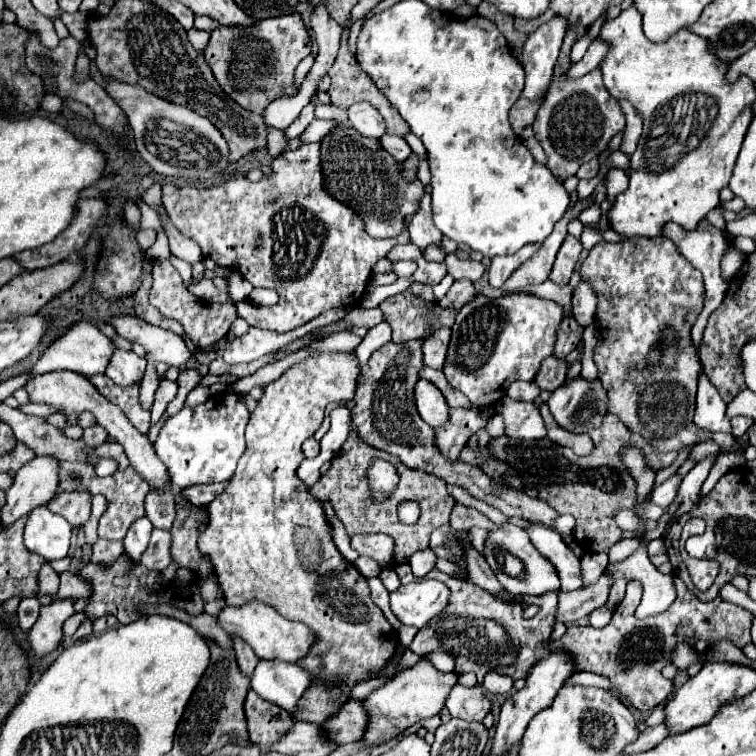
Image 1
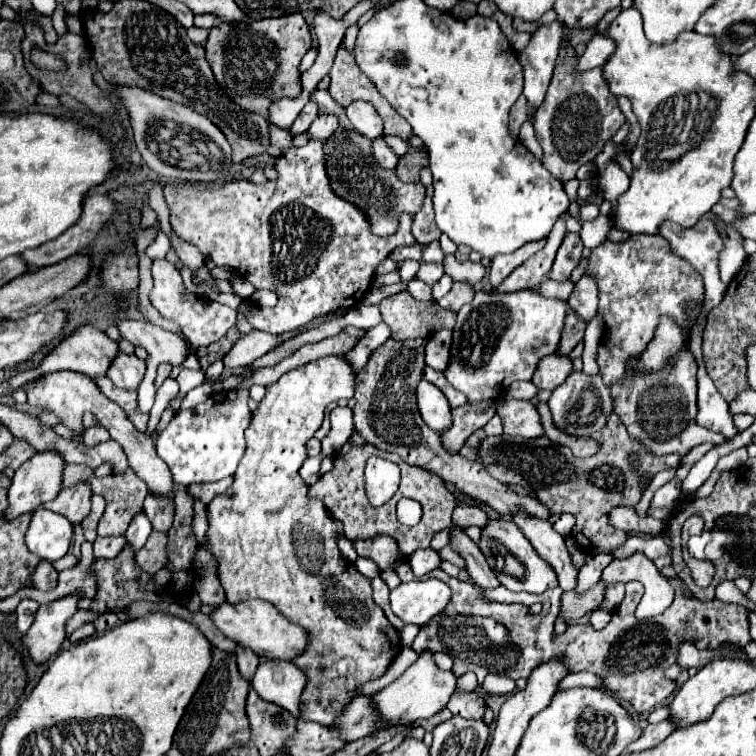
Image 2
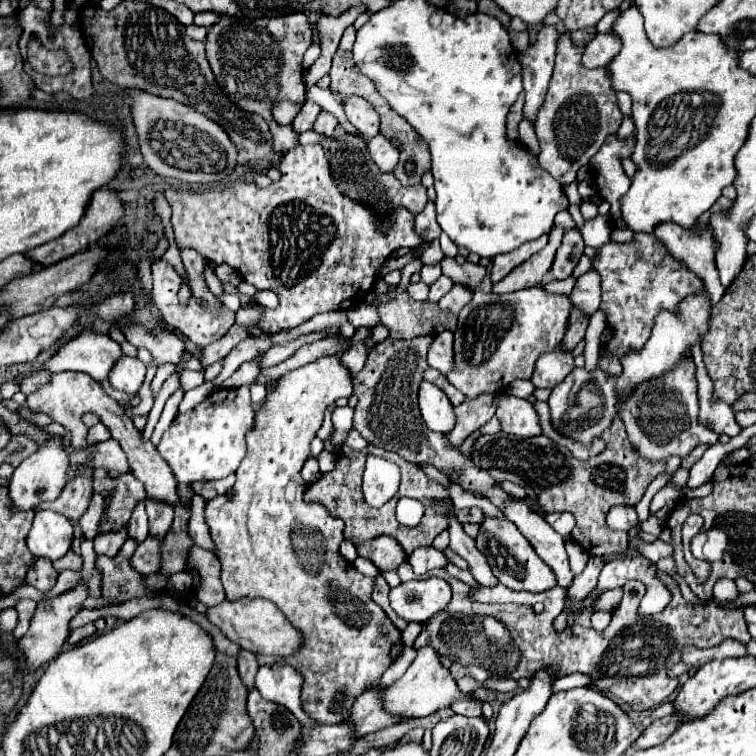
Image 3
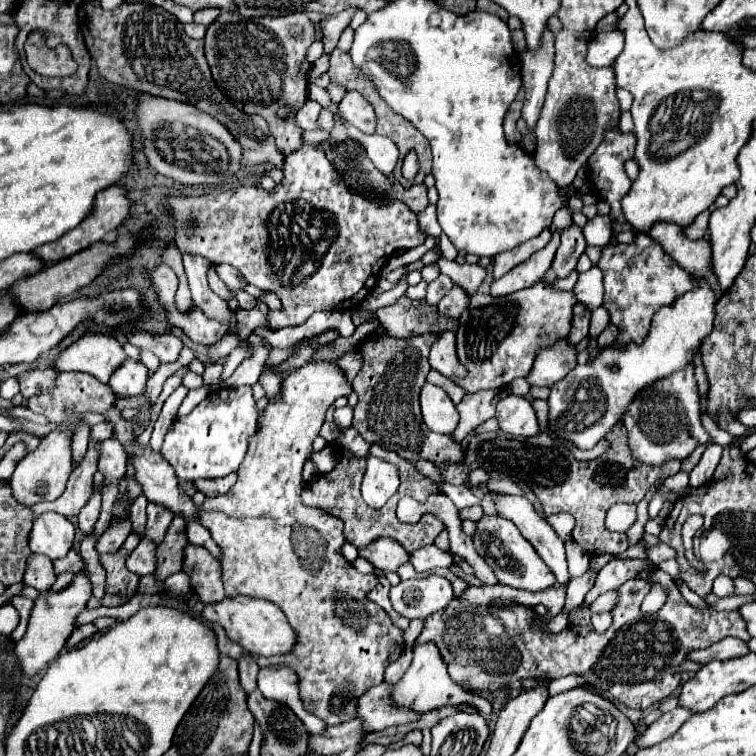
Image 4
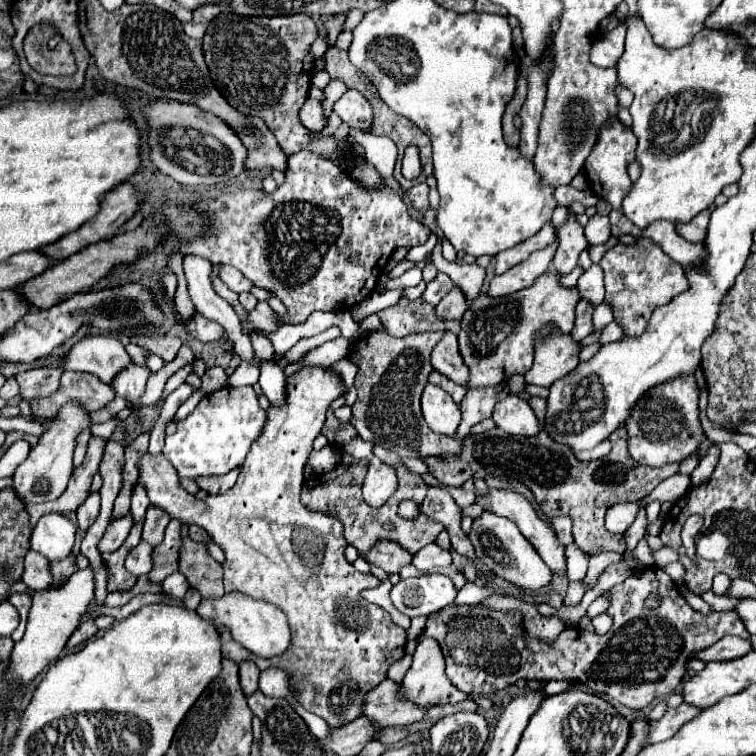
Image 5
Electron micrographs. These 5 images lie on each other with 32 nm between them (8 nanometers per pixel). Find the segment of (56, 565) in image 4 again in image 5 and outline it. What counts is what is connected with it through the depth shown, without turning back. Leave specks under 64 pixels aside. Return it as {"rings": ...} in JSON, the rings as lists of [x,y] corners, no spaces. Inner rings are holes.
{"rings":[[[71,552],[68,557],[61,561],[50,562],[50,570],[51,573],[56,576],[54,580],[60,580],[62,576],[70,576],[70,574],[74,574],[74,572],[78,570],[78,566],[75,564],[75,554]]]}

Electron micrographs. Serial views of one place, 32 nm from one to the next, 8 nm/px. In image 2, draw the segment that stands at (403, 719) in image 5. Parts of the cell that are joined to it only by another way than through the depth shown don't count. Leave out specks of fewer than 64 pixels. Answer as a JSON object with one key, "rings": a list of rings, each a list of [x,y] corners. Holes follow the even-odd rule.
{"rings":[[[356,696],[332,726],[340,730],[340,740],[354,742],[376,730],[380,726],[380,716],[372,708],[370,696]]]}

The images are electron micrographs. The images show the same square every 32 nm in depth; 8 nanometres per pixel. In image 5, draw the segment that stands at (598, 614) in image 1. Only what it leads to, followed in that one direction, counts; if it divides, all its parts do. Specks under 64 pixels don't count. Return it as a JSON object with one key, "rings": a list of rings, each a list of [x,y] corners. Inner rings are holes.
{"rings":[[[604,612],[604,614],[592,618],[592,626],[594,626],[594,630],[596,630],[598,634],[604,634],[604,632],[608,632],[608,628],[612,626],[612,618]]]}

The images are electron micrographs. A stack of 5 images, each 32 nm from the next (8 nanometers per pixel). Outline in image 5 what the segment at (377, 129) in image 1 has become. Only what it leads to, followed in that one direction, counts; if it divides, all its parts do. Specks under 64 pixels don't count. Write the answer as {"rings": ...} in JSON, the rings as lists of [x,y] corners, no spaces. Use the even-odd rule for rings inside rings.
{"rings":[[[348,90],[336,104],[334,104],[334,112],[352,128],[364,130],[368,132],[372,128],[374,116],[372,116],[372,106],[368,104],[368,100],[356,92],[356,90]]]}

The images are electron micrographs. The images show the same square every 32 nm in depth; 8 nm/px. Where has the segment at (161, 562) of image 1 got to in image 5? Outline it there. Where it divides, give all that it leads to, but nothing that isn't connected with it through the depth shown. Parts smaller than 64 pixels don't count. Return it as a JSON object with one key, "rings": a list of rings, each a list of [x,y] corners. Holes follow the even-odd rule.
{"rings":[[[142,540],[126,558],[128,572],[132,572],[134,576],[148,574],[152,570],[152,550],[154,550],[154,546]]]}

